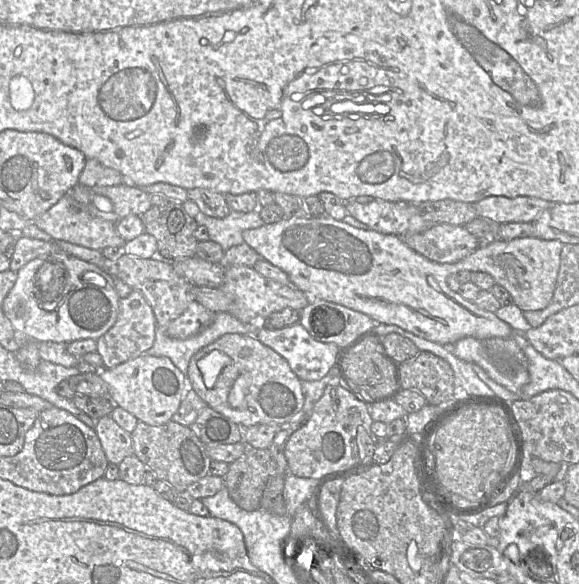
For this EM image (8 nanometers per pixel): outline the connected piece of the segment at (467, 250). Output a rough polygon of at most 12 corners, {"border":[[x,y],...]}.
{"border":[[463,225],[402,236],[436,263],[456,263],[480,240]]}

